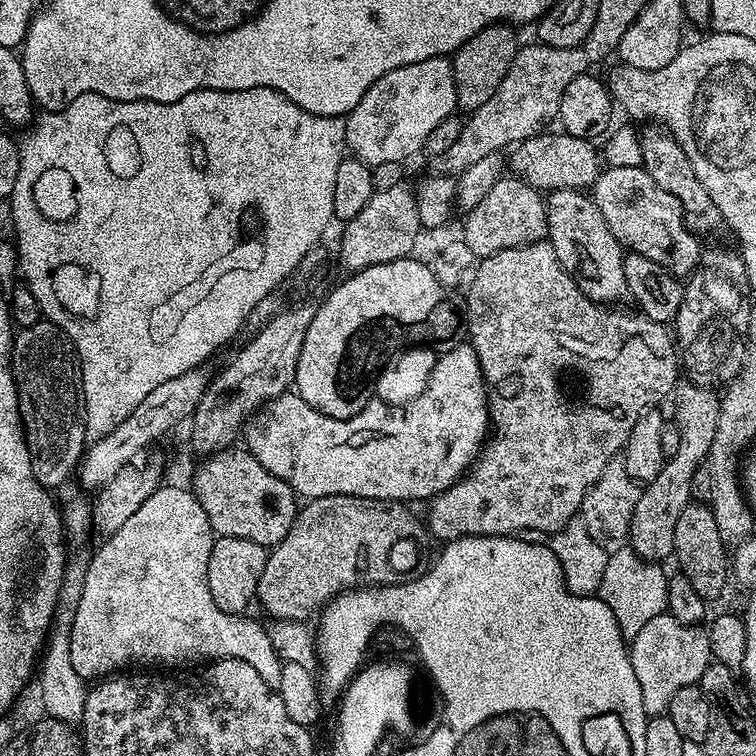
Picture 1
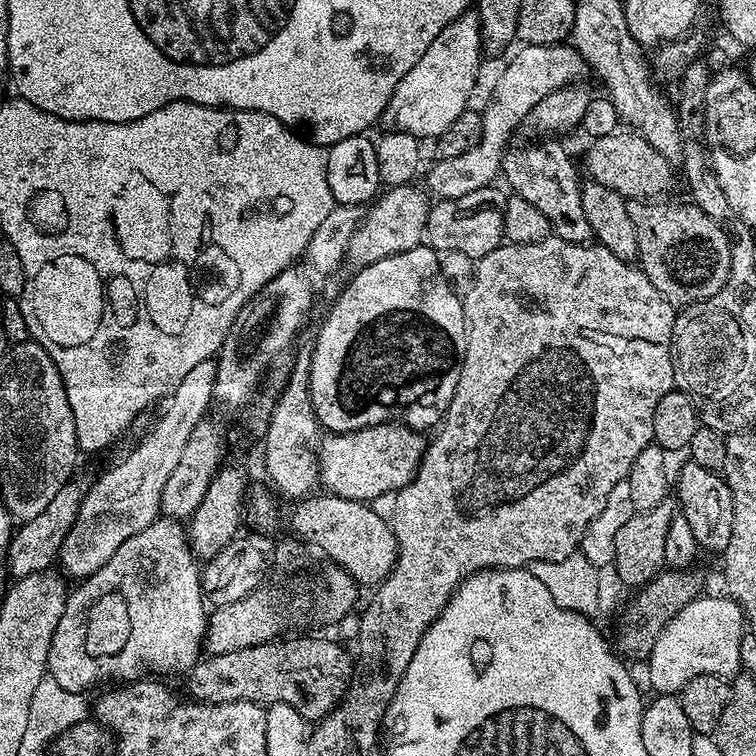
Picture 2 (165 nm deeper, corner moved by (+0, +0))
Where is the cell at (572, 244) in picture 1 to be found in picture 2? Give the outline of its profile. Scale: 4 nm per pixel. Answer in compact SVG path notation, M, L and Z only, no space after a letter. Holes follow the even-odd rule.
M548 138L543 142L532 143L536 144L522 149L521 152L512 153L512 150L505 152L502 167L503 179L506 178L512 183L511 191L515 195L526 198L526 202L530 202L530 206L538 206L538 210L542 210L542 214L546 214L555 235L562 237L564 240L591 241L594 235L590 226L590 218L586 218L586 210L582 208L582 179L580 180L581 173L578 168L578 173L576 173L576 168L572 165L567 150L560 145L561 141L559 139Z

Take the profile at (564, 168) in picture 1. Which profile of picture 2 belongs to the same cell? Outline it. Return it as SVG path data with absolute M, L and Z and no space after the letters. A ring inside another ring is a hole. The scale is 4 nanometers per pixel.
M617 130L597 136L584 152L583 171L589 172L595 183L614 190L625 198L660 198L672 184L673 165L639 132ZM624 131L624 132L623 132ZM632 196L632 197L631 197Z

